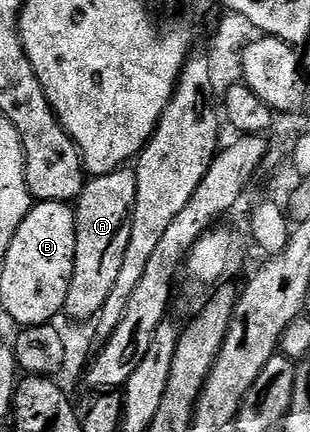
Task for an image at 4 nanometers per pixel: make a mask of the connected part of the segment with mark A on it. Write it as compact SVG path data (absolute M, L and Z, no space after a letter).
M126 166L87 179L82 185L82 193L74 208L76 254L64 309L71 321L86 322L96 317L112 293L113 283L123 265L124 252L128 248L130 215L136 202L136 190L135 173Z

